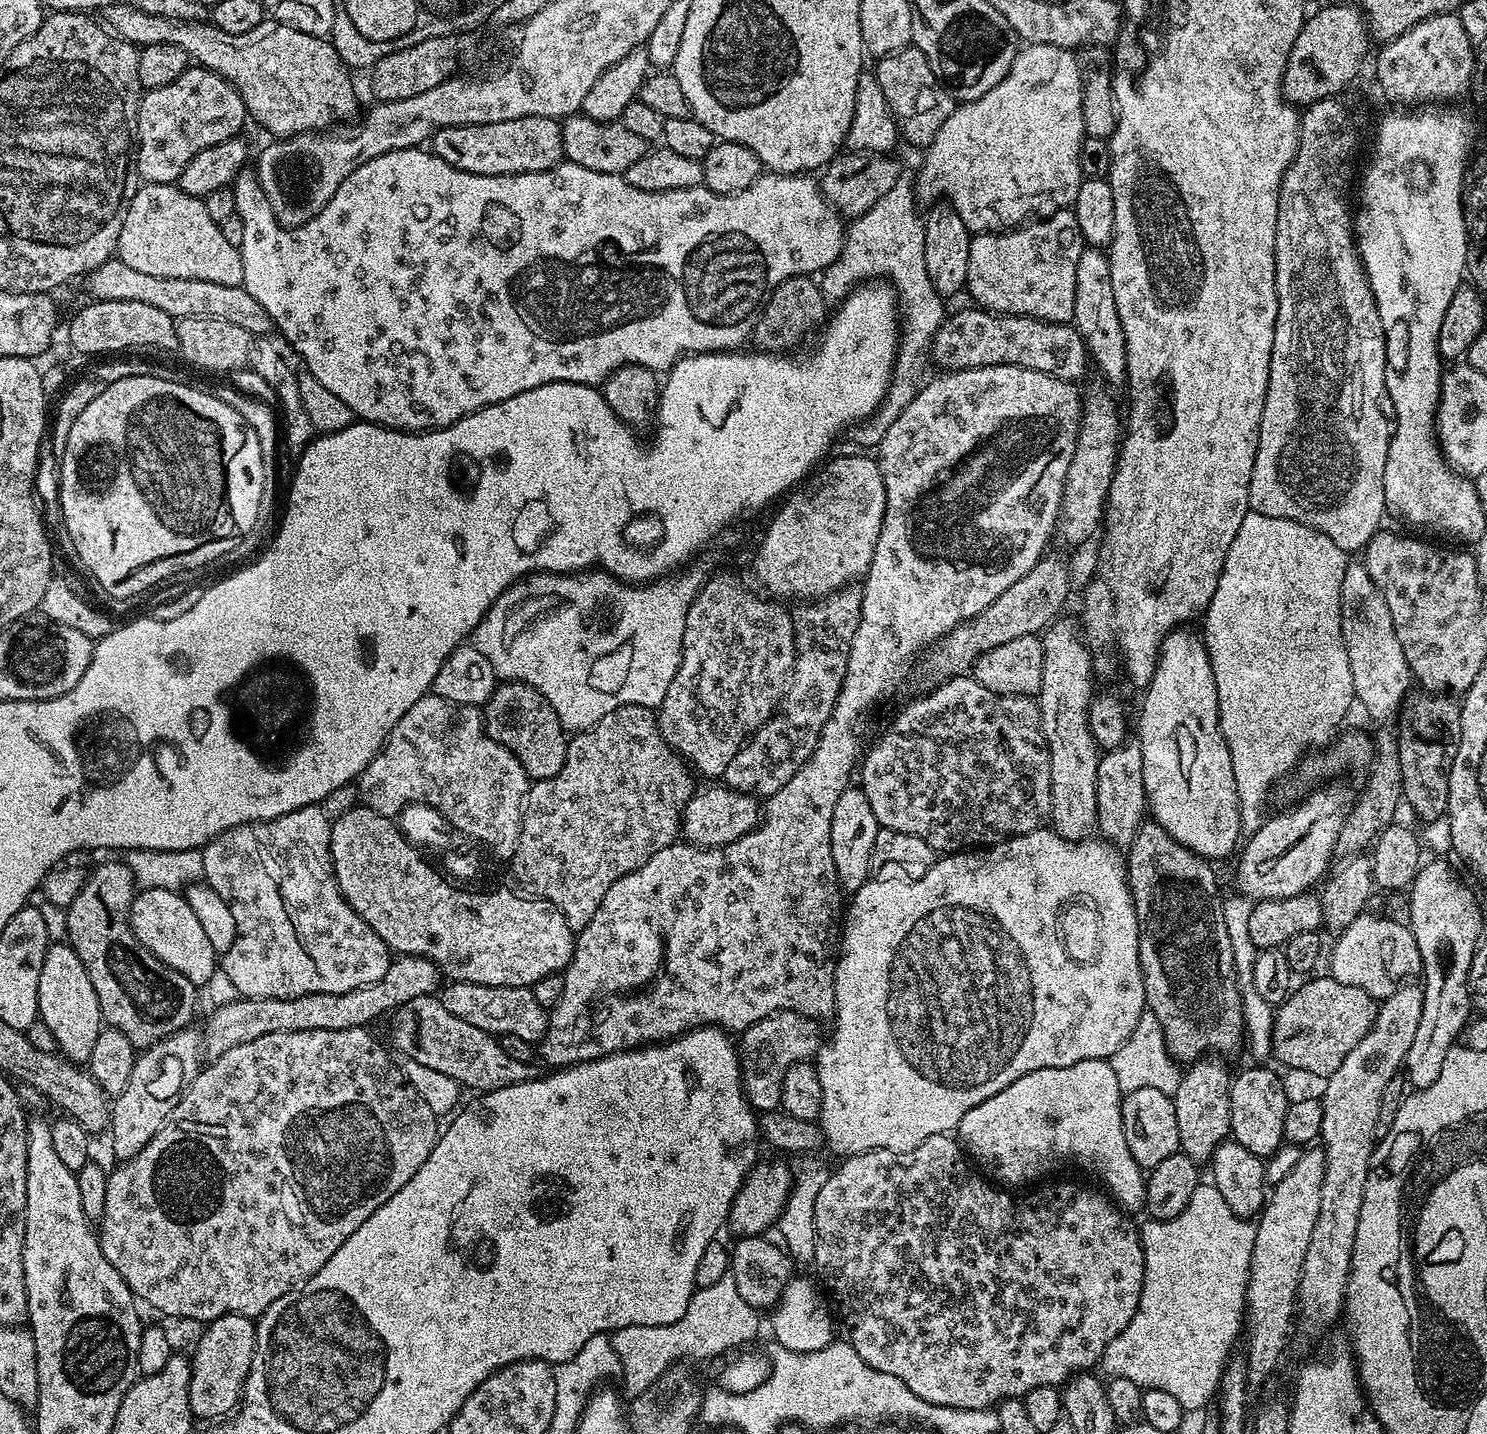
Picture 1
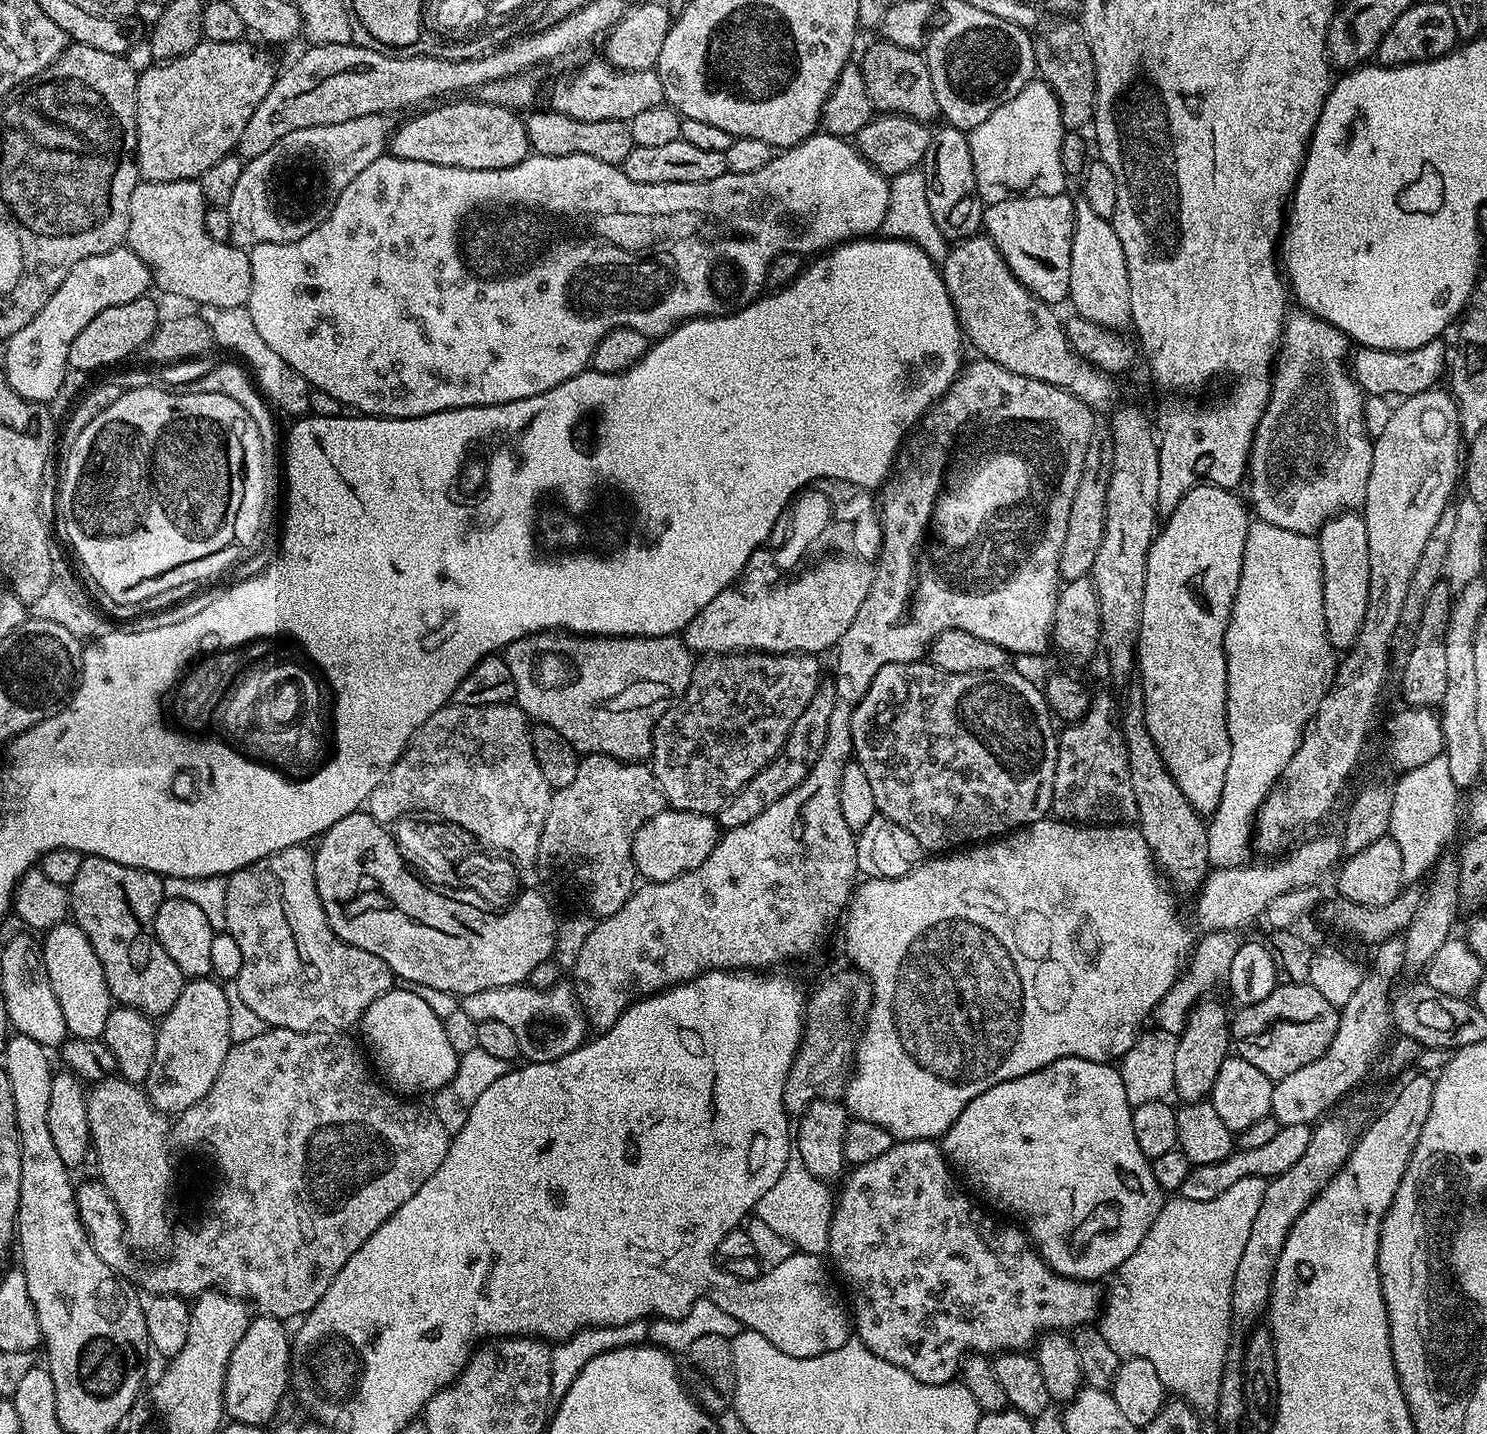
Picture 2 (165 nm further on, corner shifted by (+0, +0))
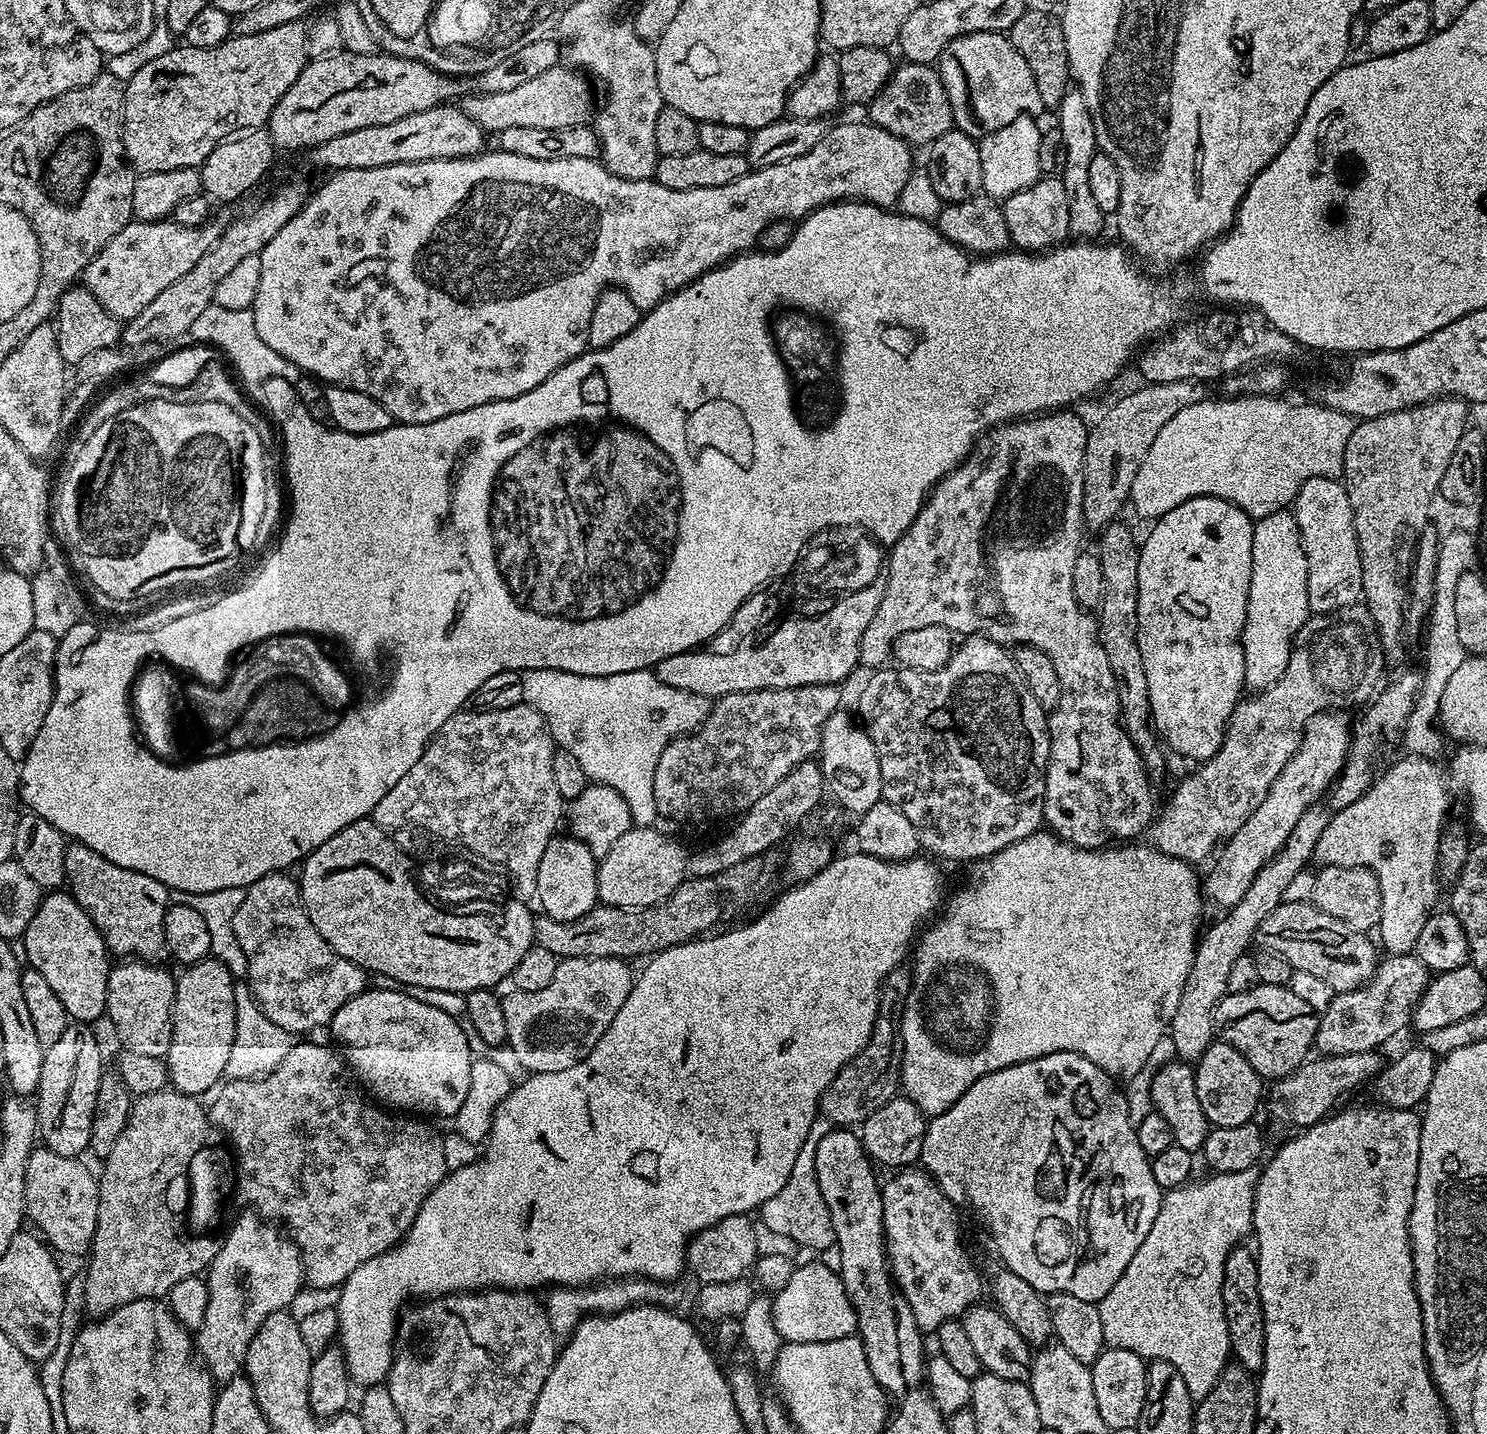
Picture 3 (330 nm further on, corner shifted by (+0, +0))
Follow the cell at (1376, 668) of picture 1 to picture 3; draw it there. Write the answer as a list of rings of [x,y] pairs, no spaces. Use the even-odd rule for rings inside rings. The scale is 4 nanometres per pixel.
[[[1310,478],[1300,487],[1300,493],[1294,501],[1296,525],[1300,531],[1302,550],[1306,554],[1306,594],[1309,613],[1333,612],[1357,603],[1363,597],[1362,558],[1358,554],[1358,538],[1354,530],[1354,514],[1350,498],[1340,480],[1330,478]]]

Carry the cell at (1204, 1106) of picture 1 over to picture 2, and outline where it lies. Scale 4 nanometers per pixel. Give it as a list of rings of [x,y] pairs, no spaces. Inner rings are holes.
[[[1212,998],[1199,1001],[1188,1015],[1188,1024],[1178,1035],[1178,1051],[1174,1054],[1174,1092],[1184,1102],[1200,1102],[1211,1097],[1222,1062],[1230,1055],[1230,1012]]]

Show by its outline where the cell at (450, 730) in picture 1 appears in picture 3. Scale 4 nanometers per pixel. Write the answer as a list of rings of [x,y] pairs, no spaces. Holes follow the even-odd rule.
[[[529,704],[468,711],[454,713],[436,731],[422,758],[374,806],[370,818],[385,830],[421,829],[437,841],[461,844],[465,853],[481,856],[476,857],[481,861],[501,864],[516,887],[515,899],[528,902],[538,890],[538,862],[542,862],[546,846],[557,835],[556,827],[562,824],[562,809],[566,804],[554,787],[554,754],[558,749],[544,715]]]

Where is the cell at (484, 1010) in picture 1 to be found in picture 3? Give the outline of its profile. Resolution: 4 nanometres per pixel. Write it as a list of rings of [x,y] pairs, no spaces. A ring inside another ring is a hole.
[[[615,956],[614,958],[563,958],[558,970],[554,970],[554,978],[542,990],[533,992],[509,991],[509,996],[503,997],[503,1006],[506,1016],[507,1047],[518,1054],[518,1062],[529,1073],[553,1072],[566,1070],[566,1066],[574,1066],[598,1046],[598,1038],[606,1034],[606,1026],[614,1022],[614,1014],[622,1010],[622,1002],[630,994],[634,983],[634,972],[628,969],[627,959]]]

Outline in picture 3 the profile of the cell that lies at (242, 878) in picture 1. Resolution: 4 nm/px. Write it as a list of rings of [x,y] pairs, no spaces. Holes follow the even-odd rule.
[[[271,872],[244,889],[242,906],[234,914],[234,938],[246,954],[246,983],[258,1006],[282,1030],[299,1034],[331,1025],[334,1014],[350,998],[365,991],[366,973],[342,958],[314,930],[300,897],[300,885],[284,872]]]

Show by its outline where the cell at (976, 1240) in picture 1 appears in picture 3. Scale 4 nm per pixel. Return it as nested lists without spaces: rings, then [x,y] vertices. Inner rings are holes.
[[[909,1166],[893,1171],[887,1181],[883,1181],[880,1198],[882,1200],[882,1218],[884,1219],[884,1248],[888,1251],[888,1270],[896,1287],[906,1298],[918,1322],[921,1332],[935,1333],[942,1322],[963,1317],[969,1308],[981,1299],[980,1291],[986,1284],[980,1281],[968,1252],[964,1249],[964,1236],[960,1233],[960,1216],[957,1205],[936,1185],[932,1175],[923,1167]]]

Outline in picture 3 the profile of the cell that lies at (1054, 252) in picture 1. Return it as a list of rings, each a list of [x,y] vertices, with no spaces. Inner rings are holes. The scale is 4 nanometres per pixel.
[[[1041,175],[1026,190],[1003,197],[1006,226],[1017,249],[1035,254],[1059,246],[1070,236],[1070,206],[1066,203],[1066,186],[1059,176]]]

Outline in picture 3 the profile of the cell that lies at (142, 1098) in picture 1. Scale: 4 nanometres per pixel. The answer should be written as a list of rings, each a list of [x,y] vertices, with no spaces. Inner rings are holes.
[[[211,958],[187,965],[181,972],[184,973],[176,976],[176,993],[172,1007],[172,1041],[166,1057],[168,1078],[175,1091],[200,1098],[203,1097],[203,1092],[211,1093],[225,1079],[226,1062],[230,1062],[230,1049],[234,1047],[236,1029],[234,986],[237,981],[230,974],[230,970],[222,966],[220,960]]]

